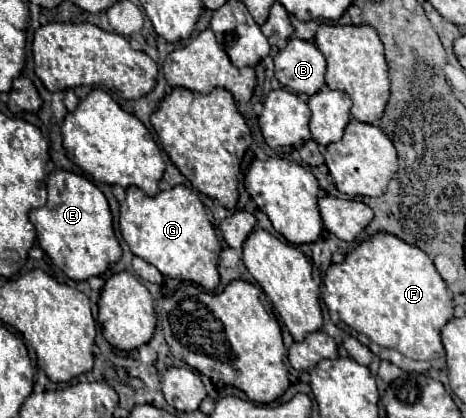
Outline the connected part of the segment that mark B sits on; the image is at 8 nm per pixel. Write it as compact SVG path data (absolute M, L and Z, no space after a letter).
M293 37L275 57L275 77L293 93L315 95L325 85L325 57L311 41Z

